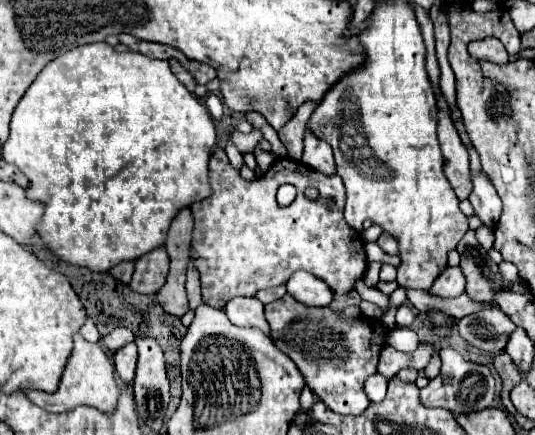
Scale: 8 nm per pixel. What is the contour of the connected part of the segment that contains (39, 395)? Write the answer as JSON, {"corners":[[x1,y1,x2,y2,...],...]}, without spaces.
{"corners":[[76,333,74,335,74,349,72,349,72,353,70,353,70,357,66,361,66,367,64,367,64,373,60,377,58,389,54,393,24,389,24,395,32,403,36,403,42,409,52,411,52,413,62,413,62,411,74,409,74,405,90,405,90,407,96,407,96,409,100,409,104,413,110,413,110,409,116,407,118,383,114,379,112,361,104,353,104,349,98,343,90,343,80,333]]}

